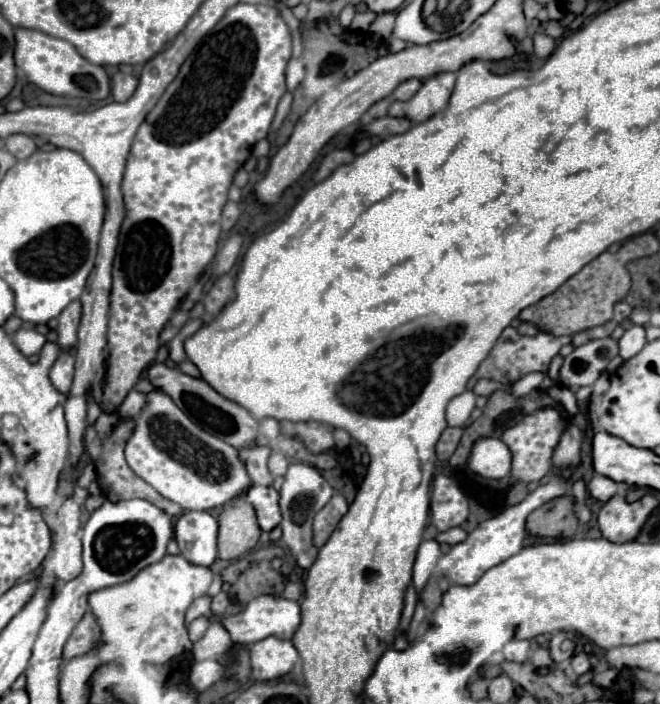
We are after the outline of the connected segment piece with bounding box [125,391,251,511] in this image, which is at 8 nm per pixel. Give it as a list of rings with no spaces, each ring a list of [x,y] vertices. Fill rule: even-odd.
[[[149,391],[145,407],[133,421],[135,427],[125,443],[127,465],[165,499],[181,505],[185,511],[221,507],[249,489],[251,479],[245,463],[239,459],[239,451],[219,437],[197,429],[163,391]]]

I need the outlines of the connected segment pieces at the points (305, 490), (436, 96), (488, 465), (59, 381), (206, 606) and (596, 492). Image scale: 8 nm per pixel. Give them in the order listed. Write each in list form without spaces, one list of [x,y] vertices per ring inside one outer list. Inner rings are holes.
[[[291,463],[289,471],[285,475],[285,483],[281,487],[281,529],[283,529],[283,543],[293,555],[297,567],[309,569],[313,561],[317,559],[317,547],[313,545],[313,517],[315,513],[331,499],[333,489],[331,485],[321,477],[321,473],[313,465],[305,463]]]
[[[439,73],[423,81],[421,89],[409,101],[393,101],[389,107],[391,117],[407,117],[413,123],[421,123],[447,107],[455,85],[455,73]]]
[[[479,437],[469,455],[469,469],[487,479],[503,479],[511,473],[511,451],[497,437]]]
[[[73,347],[71,349],[63,349],[55,361],[55,365],[49,371],[51,383],[61,391],[61,393],[69,393],[69,385],[73,383]]]
[[[199,597],[197,601],[193,601],[193,605],[187,609],[185,613],[185,623],[191,623],[193,619],[207,615],[211,611],[211,599],[209,597]]]
[[[595,475],[589,483],[589,491],[595,499],[599,501],[607,501],[609,497],[613,497],[615,493],[619,493],[619,485],[615,481],[611,481],[609,477],[601,477],[601,475]]]

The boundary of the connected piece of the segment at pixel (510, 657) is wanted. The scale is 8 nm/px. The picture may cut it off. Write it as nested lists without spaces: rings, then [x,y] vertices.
[[[511,641],[511,643],[505,645],[503,655],[505,655],[507,661],[521,663],[521,661],[527,661],[529,659],[529,649],[531,649],[531,643],[529,641]]]

